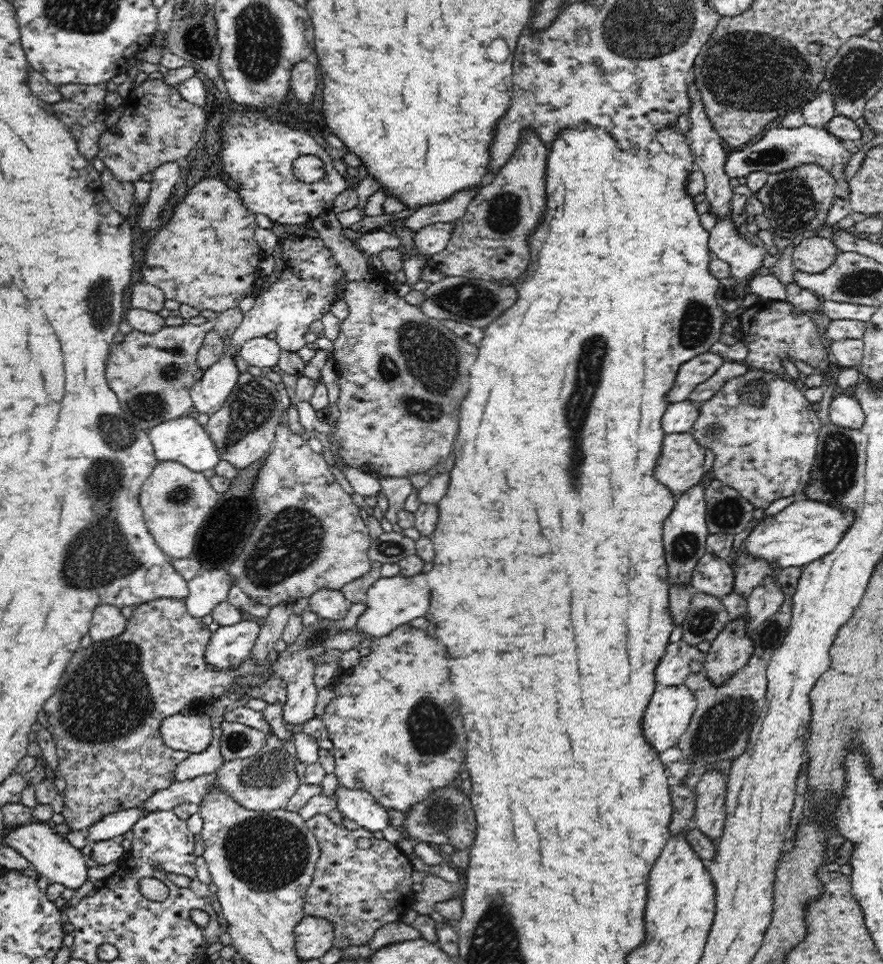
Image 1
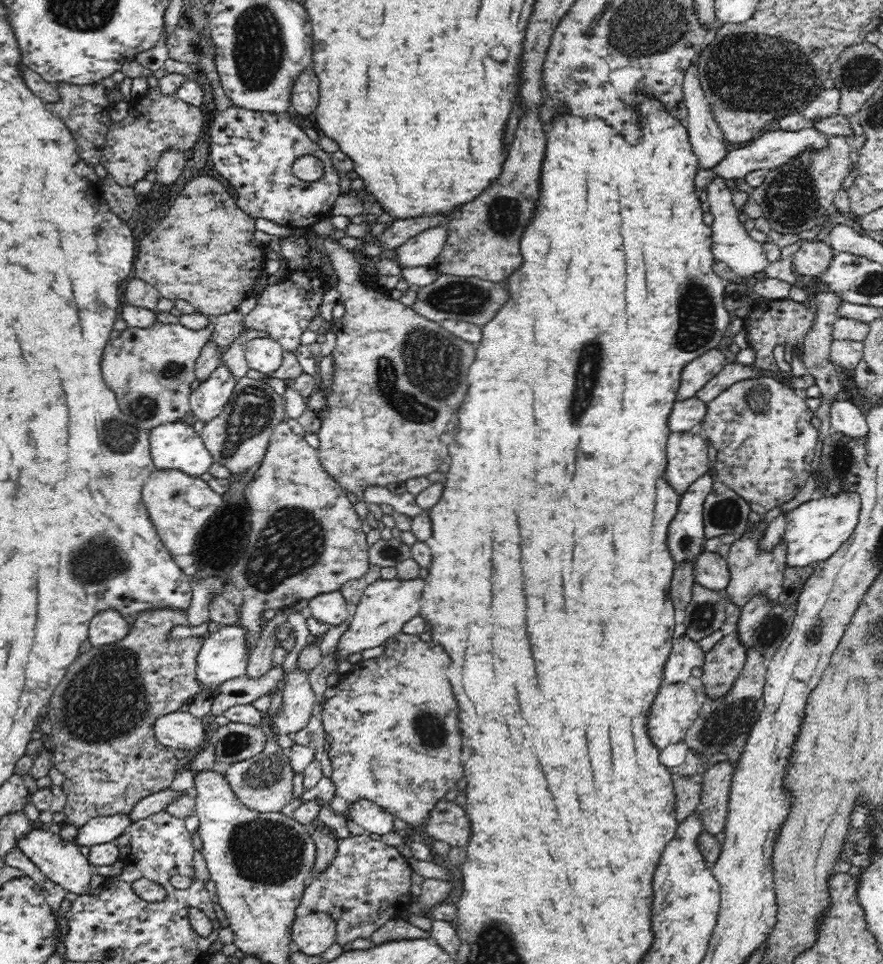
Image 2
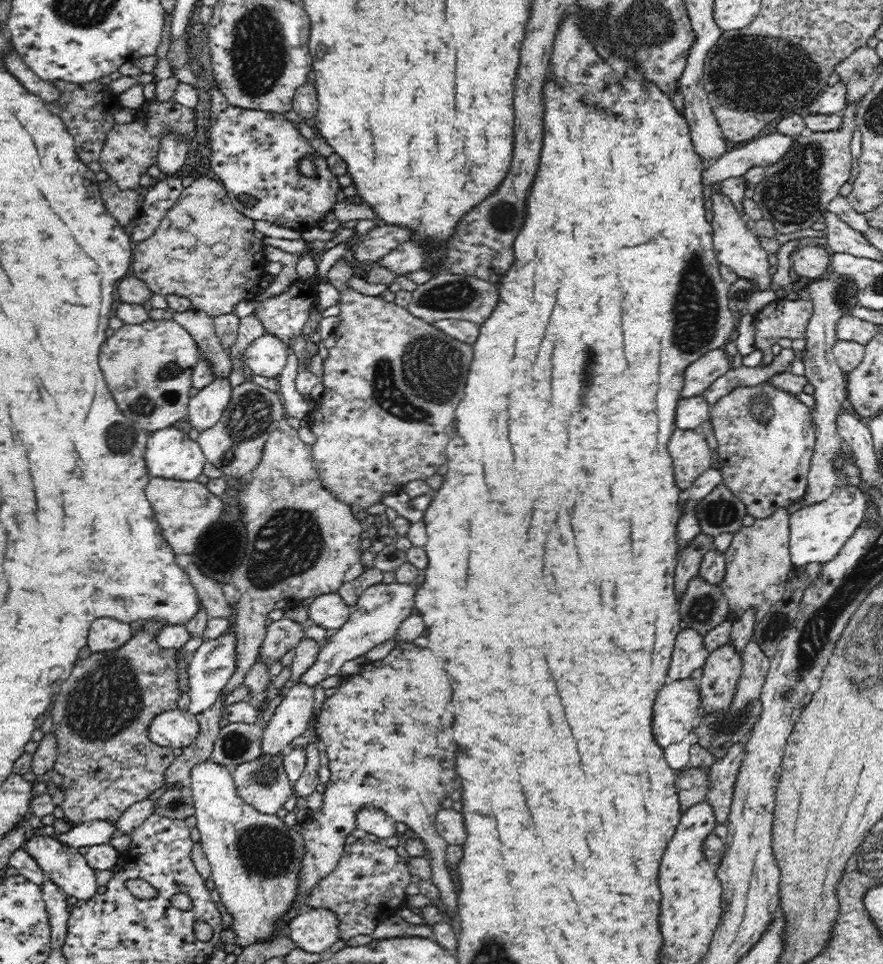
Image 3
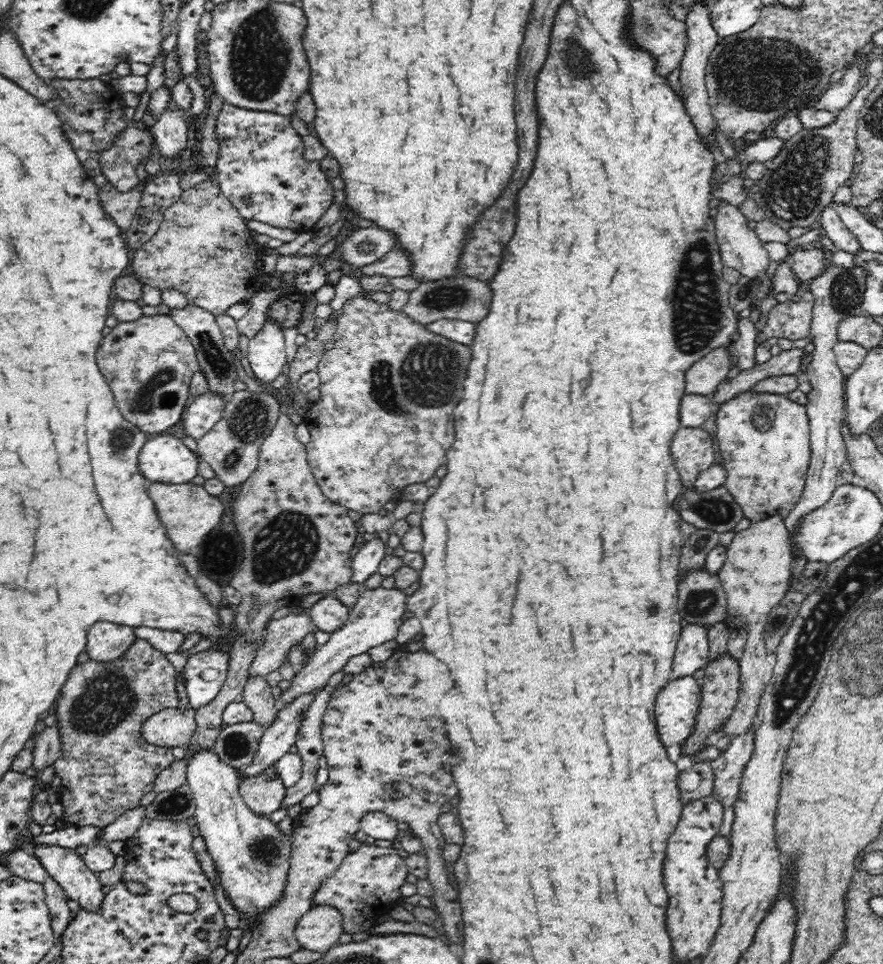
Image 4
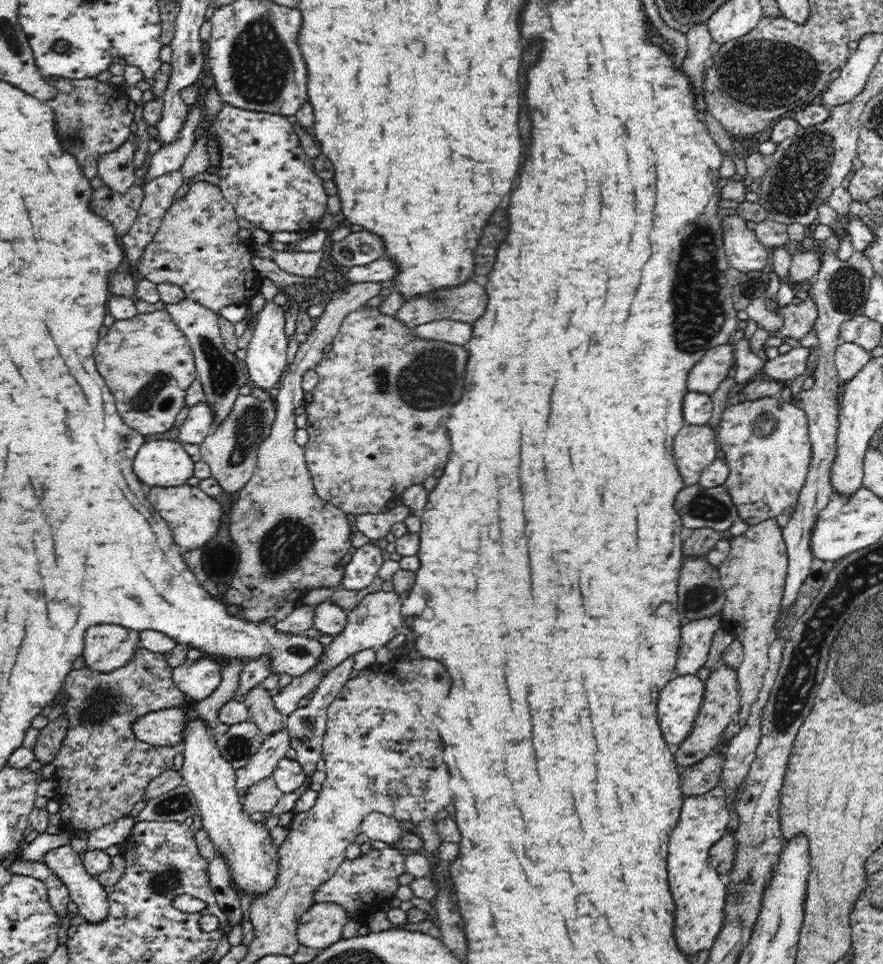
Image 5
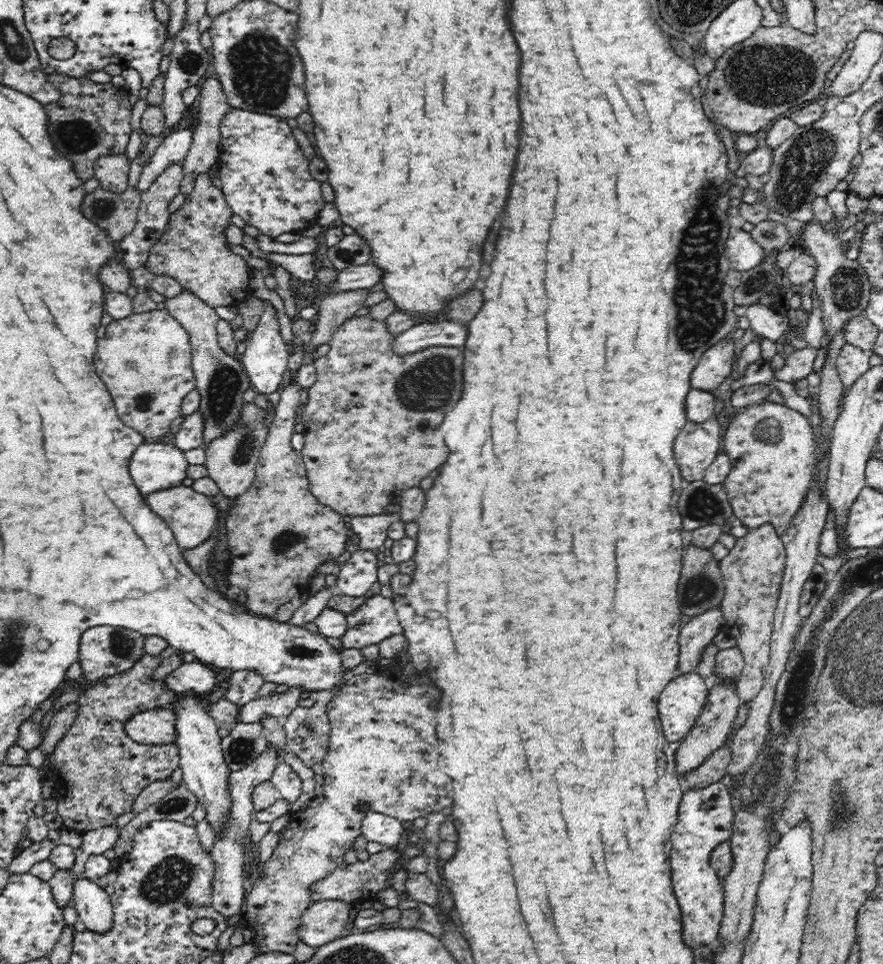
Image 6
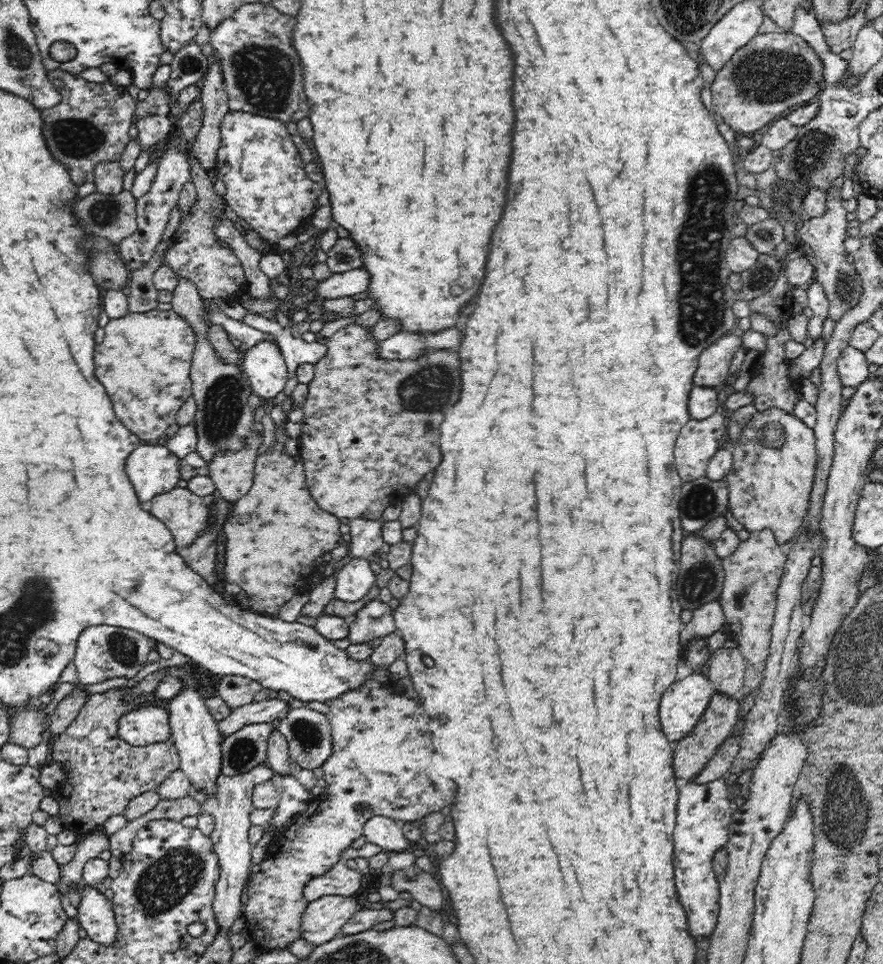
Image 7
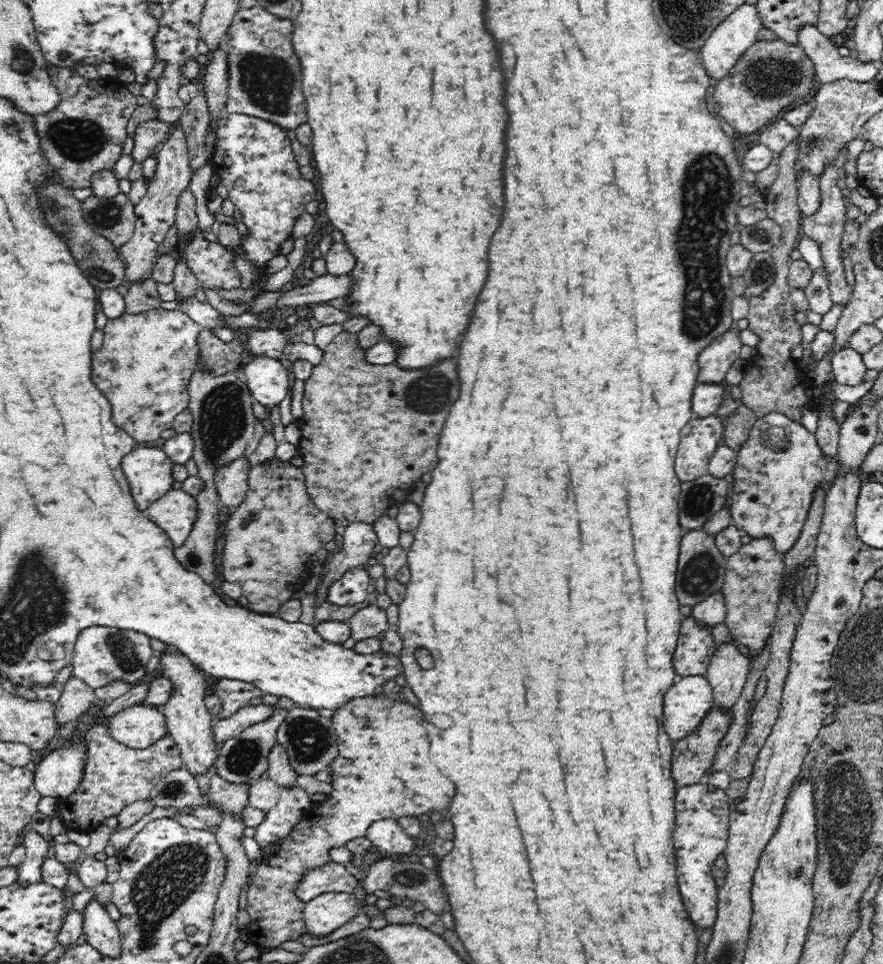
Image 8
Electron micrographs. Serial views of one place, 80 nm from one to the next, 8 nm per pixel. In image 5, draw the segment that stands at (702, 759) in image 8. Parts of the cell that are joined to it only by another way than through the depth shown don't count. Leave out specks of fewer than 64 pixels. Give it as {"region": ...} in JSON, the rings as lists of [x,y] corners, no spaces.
{"region":[[[718,663],[713,665],[710,678],[705,683],[705,695],[698,712],[697,720],[691,728],[690,734],[676,748],[674,753],[678,766],[688,768],[713,752],[714,748],[723,744],[724,732],[730,722],[736,720],[739,713],[741,698],[739,697],[737,670],[727,668]]]}

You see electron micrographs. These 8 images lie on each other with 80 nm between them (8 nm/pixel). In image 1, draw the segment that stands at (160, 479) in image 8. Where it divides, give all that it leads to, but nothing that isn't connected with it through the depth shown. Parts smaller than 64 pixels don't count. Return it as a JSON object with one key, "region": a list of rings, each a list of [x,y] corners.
{"region":[[[180,417],[169,420],[162,424],[154,425],[154,428],[149,429],[148,433],[154,448],[154,456],[158,463],[172,461],[184,465],[190,471],[202,473],[204,470],[214,469],[214,466],[220,462],[218,452],[208,433],[194,418]]]}

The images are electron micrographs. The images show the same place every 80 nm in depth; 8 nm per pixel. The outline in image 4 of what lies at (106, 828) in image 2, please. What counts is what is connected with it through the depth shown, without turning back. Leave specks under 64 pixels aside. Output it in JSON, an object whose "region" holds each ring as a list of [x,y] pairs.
{"region":[[[86,825],[83,827],[67,826],[52,833],[41,833],[34,837],[34,848],[40,846],[58,845],[64,848],[75,848],[80,844],[92,844],[100,836],[98,827]]]}

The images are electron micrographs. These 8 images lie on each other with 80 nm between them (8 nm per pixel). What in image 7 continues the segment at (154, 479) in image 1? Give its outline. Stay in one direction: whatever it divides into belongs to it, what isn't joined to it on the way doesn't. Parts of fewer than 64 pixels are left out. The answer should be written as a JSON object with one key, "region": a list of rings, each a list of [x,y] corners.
{"region":[[[176,487],[170,492],[154,496],[146,508],[153,517],[161,520],[170,529],[176,550],[192,543],[208,518],[208,507],[204,504],[204,498],[186,487]]]}

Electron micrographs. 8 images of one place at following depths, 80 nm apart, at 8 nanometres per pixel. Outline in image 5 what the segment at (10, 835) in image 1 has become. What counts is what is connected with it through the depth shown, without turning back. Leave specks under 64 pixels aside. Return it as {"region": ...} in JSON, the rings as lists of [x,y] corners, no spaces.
{"region":[[[66,845],[49,850],[44,863],[68,887],[71,901],[77,904],[77,914],[87,924],[101,923],[109,913],[109,894],[95,877],[87,874],[82,860],[80,854]]]}

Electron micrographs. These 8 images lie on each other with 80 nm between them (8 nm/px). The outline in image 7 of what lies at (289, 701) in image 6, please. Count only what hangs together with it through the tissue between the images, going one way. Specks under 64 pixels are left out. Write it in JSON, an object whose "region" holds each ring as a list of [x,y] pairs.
{"region":[[[270,699],[241,706],[232,711],[227,718],[217,722],[220,737],[225,739],[238,733],[244,726],[282,720],[288,715],[291,707],[286,702]]]}

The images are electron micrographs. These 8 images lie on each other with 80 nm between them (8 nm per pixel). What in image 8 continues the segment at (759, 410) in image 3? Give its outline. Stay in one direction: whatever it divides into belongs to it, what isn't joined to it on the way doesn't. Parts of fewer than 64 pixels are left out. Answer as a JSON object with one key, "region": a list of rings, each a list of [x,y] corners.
{"region":[[[779,412],[767,414],[756,421],[744,448],[737,455],[729,507],[733,524],[753,539],[770,537],[776,553],[783,555],[798,540],[817,488],[822,487],[826,493],[839,477],[839,470],[844,468],[841,468],[837,456],[826,456],[822,452],[817,438],[804,425]]]}

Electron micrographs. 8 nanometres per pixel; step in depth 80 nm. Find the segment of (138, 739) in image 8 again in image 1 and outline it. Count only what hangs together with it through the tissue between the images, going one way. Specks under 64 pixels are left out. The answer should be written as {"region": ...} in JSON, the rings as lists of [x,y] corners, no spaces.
{"region":[[[190,711],[162,720],[159,733],[166,746],[174,750],[185,750],[189,754],[206,750],[217,735],[210,723],[210,717],[198,716]]]}

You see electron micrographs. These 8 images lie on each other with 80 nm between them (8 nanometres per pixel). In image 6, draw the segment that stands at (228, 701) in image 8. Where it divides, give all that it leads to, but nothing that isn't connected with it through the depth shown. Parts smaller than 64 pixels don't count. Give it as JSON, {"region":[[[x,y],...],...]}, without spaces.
{"region":[[[246,670],[228,674],[226,682],[228,687],[224,699],[239,707],[257,699],[257,692],[265,683],[258,674]]]}

